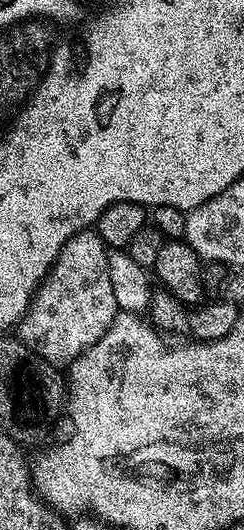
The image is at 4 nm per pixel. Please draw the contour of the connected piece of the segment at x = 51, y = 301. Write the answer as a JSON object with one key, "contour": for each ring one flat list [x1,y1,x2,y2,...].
{"contour":[[92,229,82,230,66,241,44,282,37,287,36,294,32,296,28,312,18,324,20,342,25,343,36,358,53,365,67,365,86,349,90,349,90,345,98,342,106,333,106,329,110,329,110,325,116,320,118,308,107,269,109,252,109,248,105,247,99,235]]}

